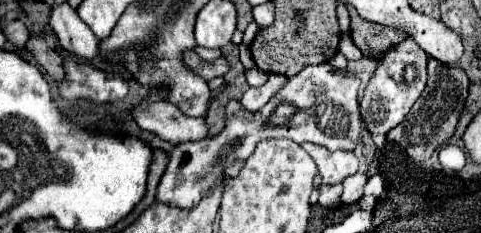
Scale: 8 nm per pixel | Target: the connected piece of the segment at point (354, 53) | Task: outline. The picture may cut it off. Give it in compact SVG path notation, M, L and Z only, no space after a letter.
M342 35L342 55L344 55L348 61L362 57L362 53L358 51L358 47L352 43L350 35Z

